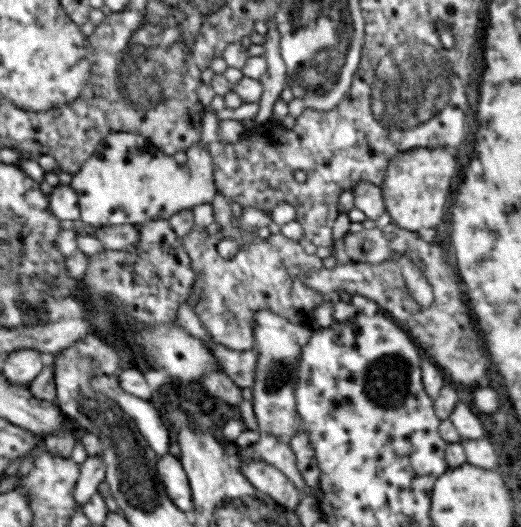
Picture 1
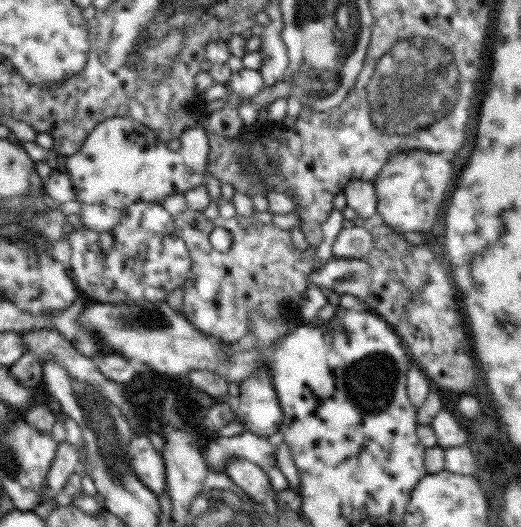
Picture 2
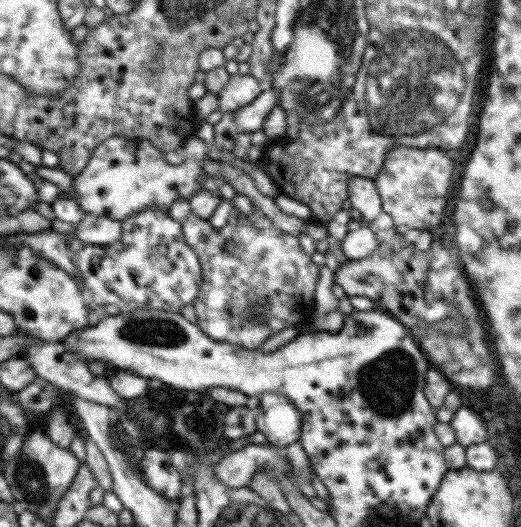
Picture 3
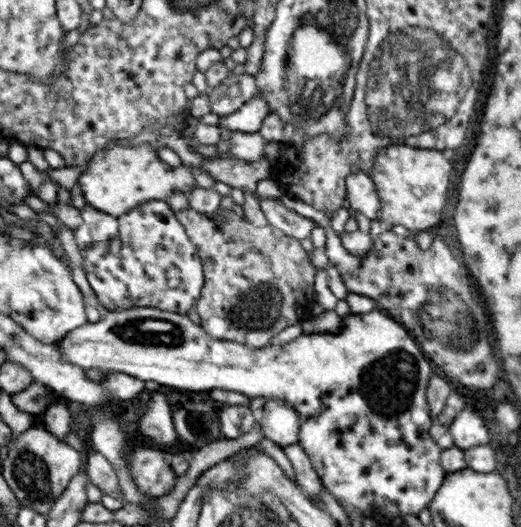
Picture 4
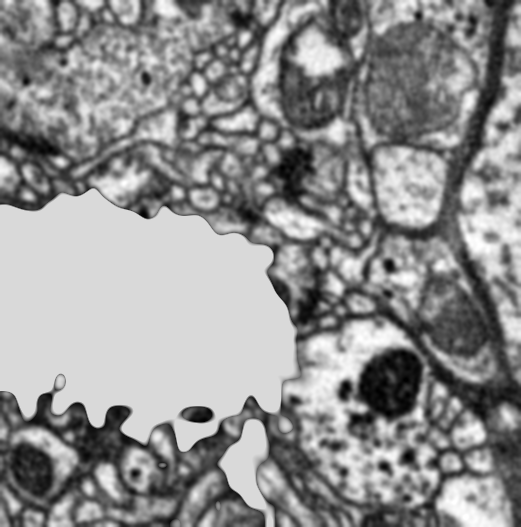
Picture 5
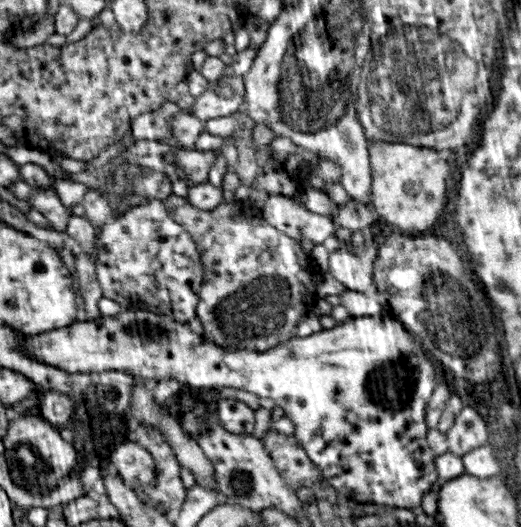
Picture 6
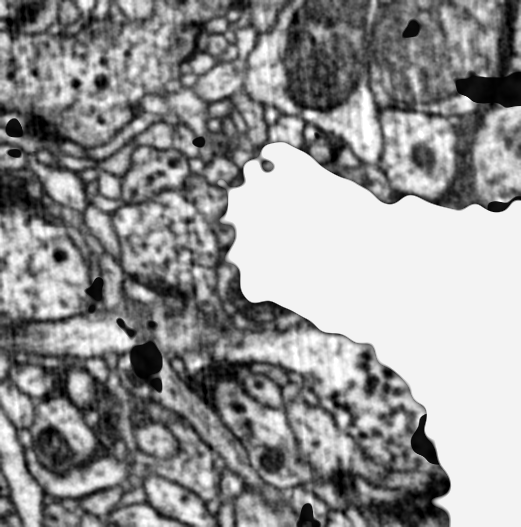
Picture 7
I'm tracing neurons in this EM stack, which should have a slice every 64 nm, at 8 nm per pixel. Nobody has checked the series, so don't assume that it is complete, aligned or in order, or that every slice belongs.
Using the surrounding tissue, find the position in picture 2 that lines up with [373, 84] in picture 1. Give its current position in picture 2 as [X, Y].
[375, 84]

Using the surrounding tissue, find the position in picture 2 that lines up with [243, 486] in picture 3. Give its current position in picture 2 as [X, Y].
[220, 477]

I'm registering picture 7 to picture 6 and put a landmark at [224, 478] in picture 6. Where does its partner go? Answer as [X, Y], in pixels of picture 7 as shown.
[253, 456]

